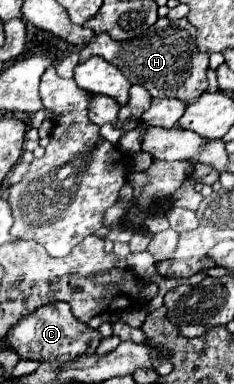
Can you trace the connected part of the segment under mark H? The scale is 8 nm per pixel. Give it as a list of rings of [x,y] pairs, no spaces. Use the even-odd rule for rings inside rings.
[[[159,18],[155,26],[149,30],[147,36],[139,36],[133,40],[117,42],[107,34],[95,36],[83,50],[81,50],[81,60],[89,60],[91,56],[101,56],[107,62],[125,68],[125,78],[131,84],[143,84],[151,90],[151,98],[179,98],[183,102],[189,102],[195,96],[201,96],[207,90],[207,78],[205,70],[209,66],[209,54],[199,52],[195,44],[197,28],[187,20],[169,20],[169,18]]]

